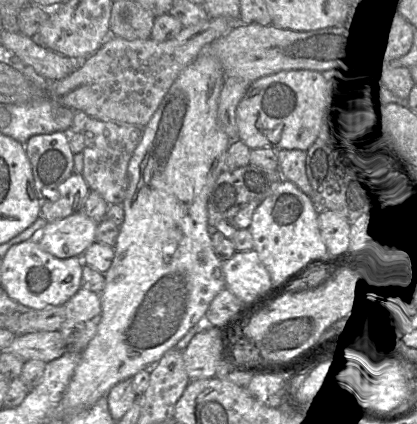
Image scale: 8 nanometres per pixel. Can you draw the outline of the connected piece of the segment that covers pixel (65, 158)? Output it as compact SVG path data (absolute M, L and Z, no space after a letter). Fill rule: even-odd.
M68 133L34 135L24 146L39 199L55 200L57 187L74 173L74 153Z

